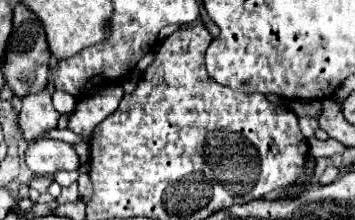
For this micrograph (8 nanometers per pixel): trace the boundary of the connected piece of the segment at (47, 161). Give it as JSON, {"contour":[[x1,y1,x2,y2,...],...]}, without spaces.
{"contour":[[37,140,25,150,27,166,37,174,55,174,59,170,77,170,79,158,71,144,61,140]]}

